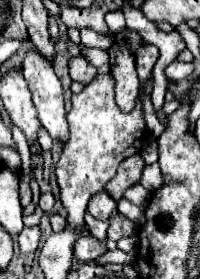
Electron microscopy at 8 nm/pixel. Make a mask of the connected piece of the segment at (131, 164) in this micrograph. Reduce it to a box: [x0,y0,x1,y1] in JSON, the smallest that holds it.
[104,154,144,198]

